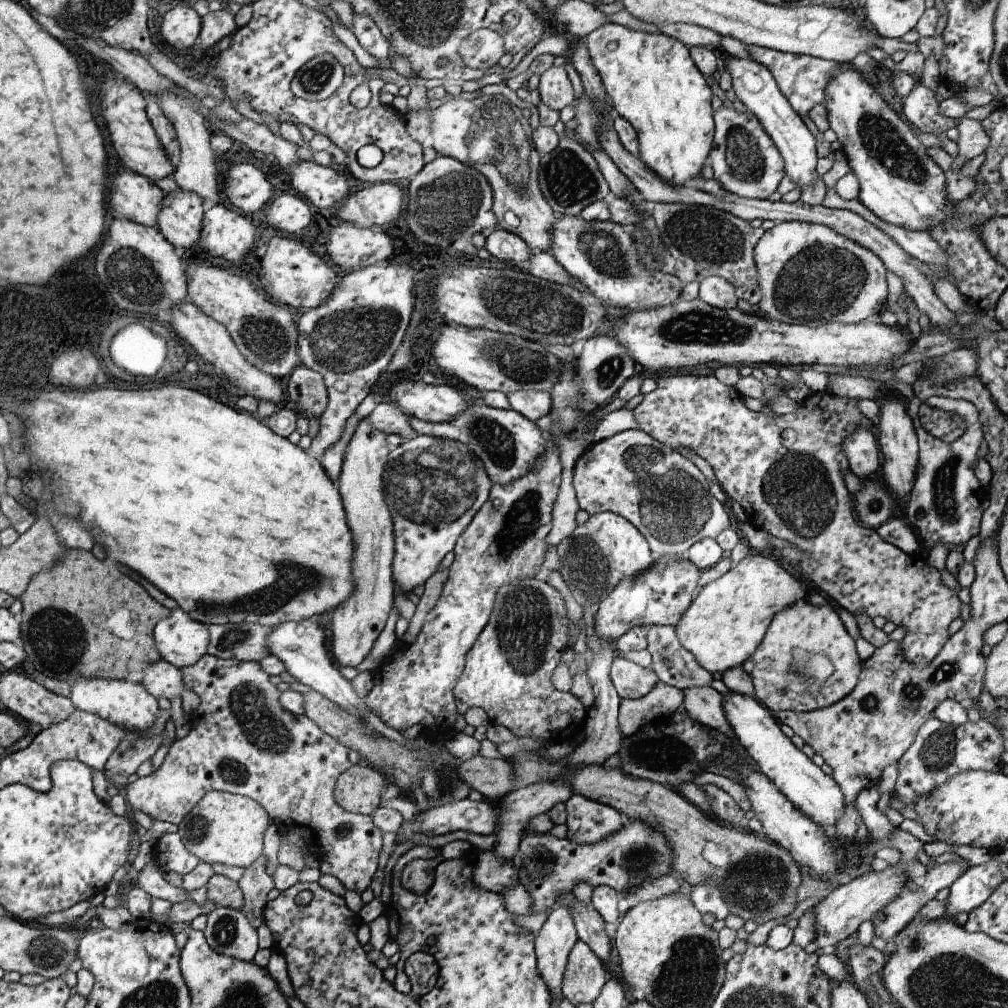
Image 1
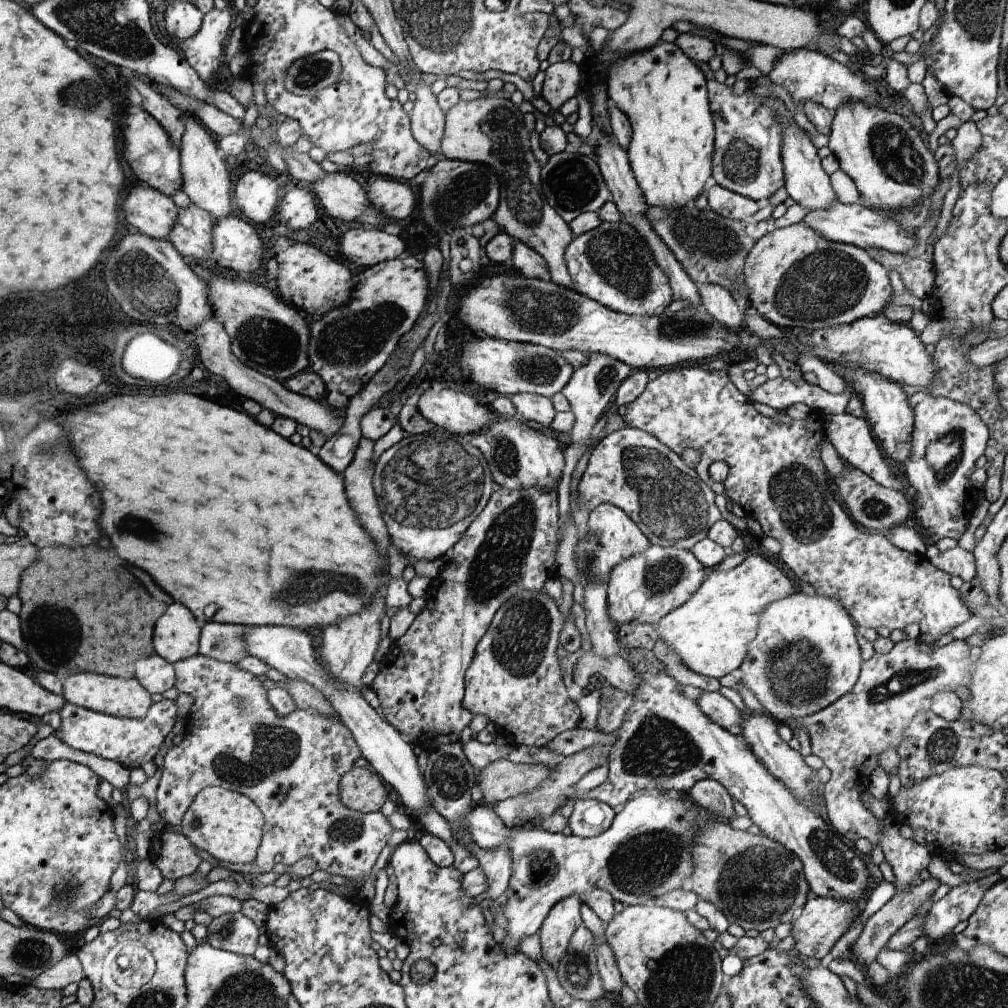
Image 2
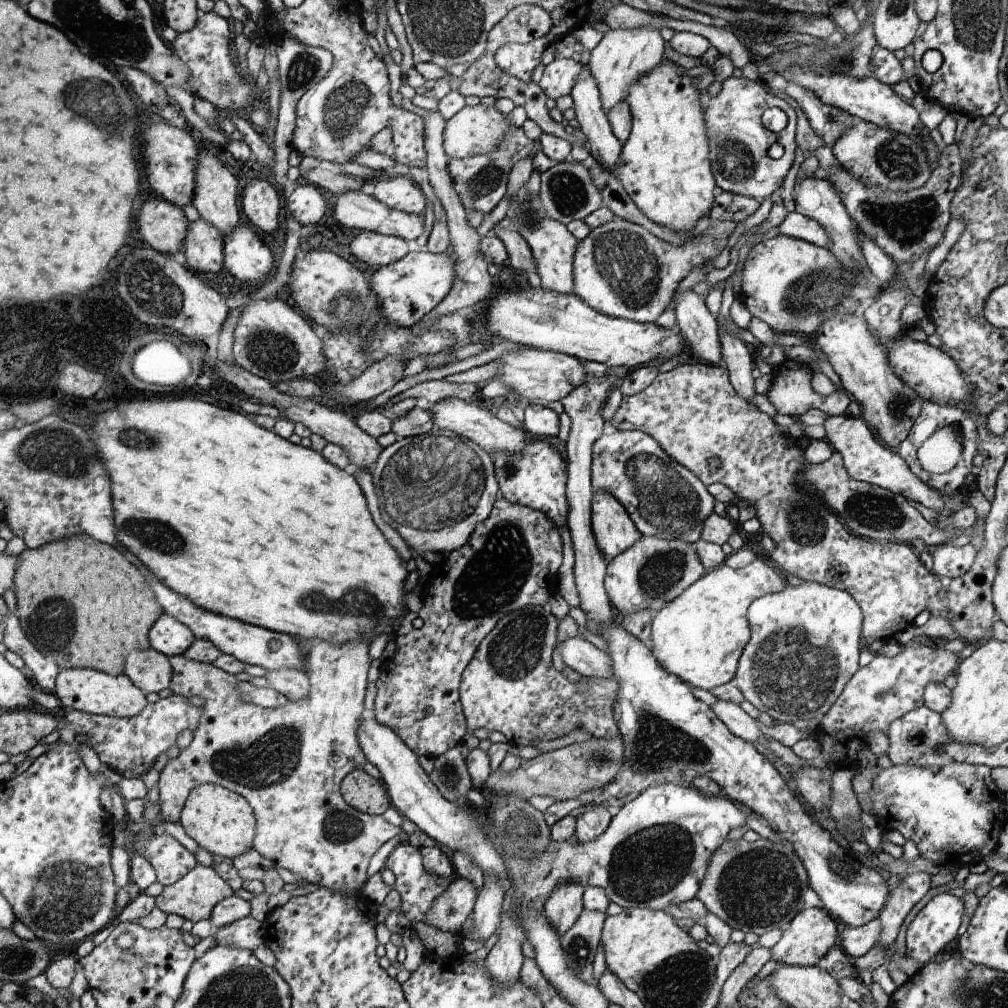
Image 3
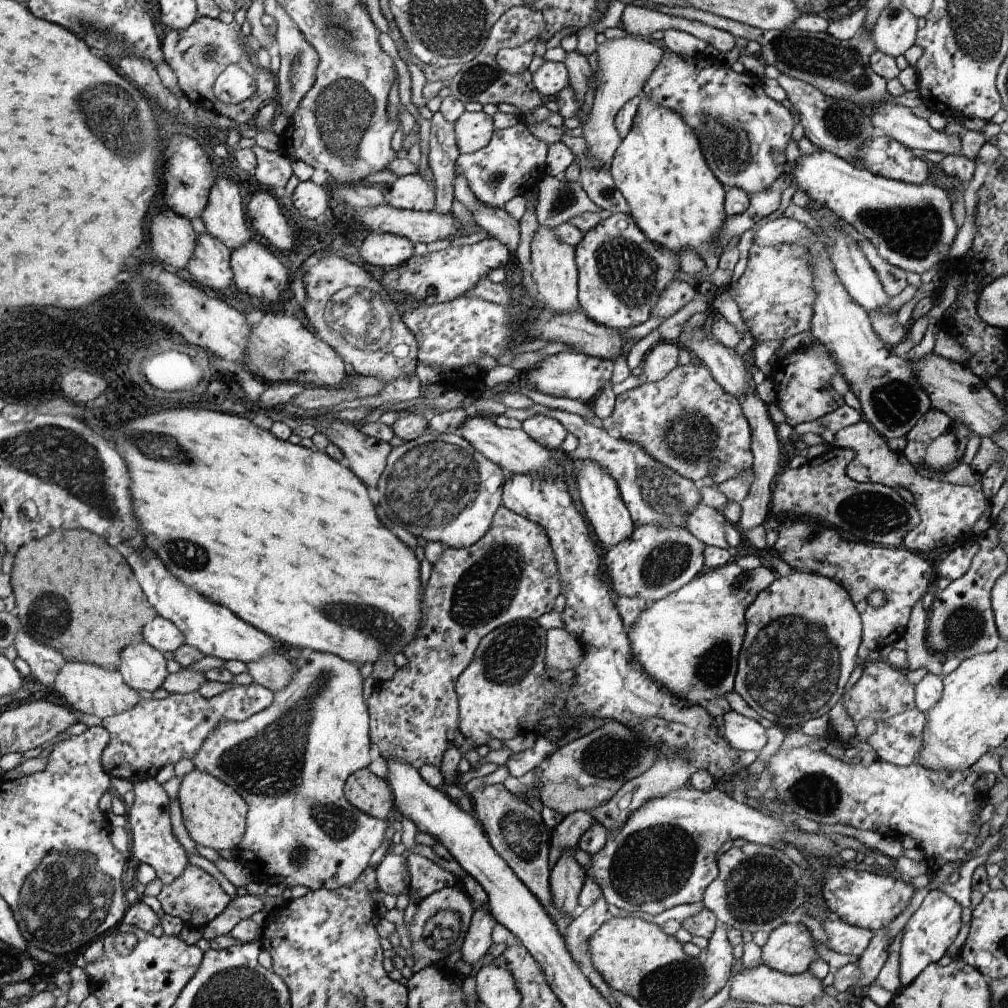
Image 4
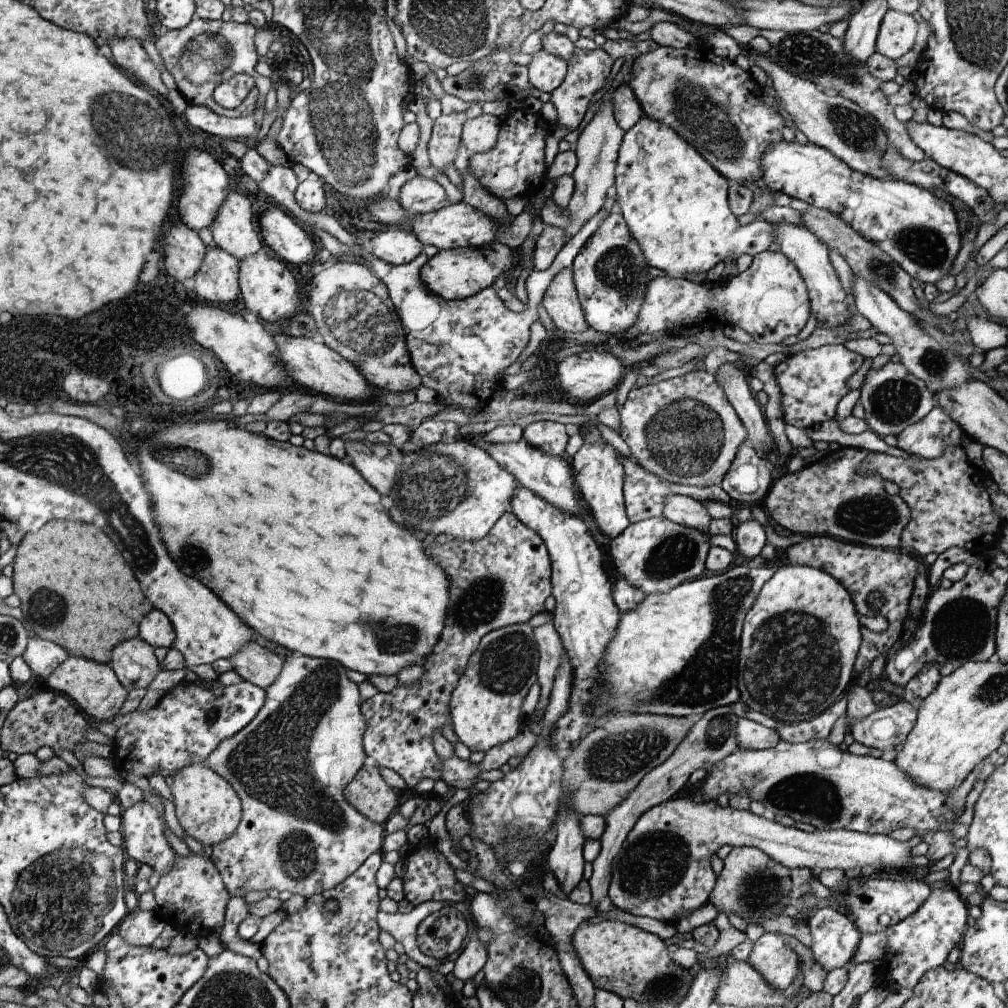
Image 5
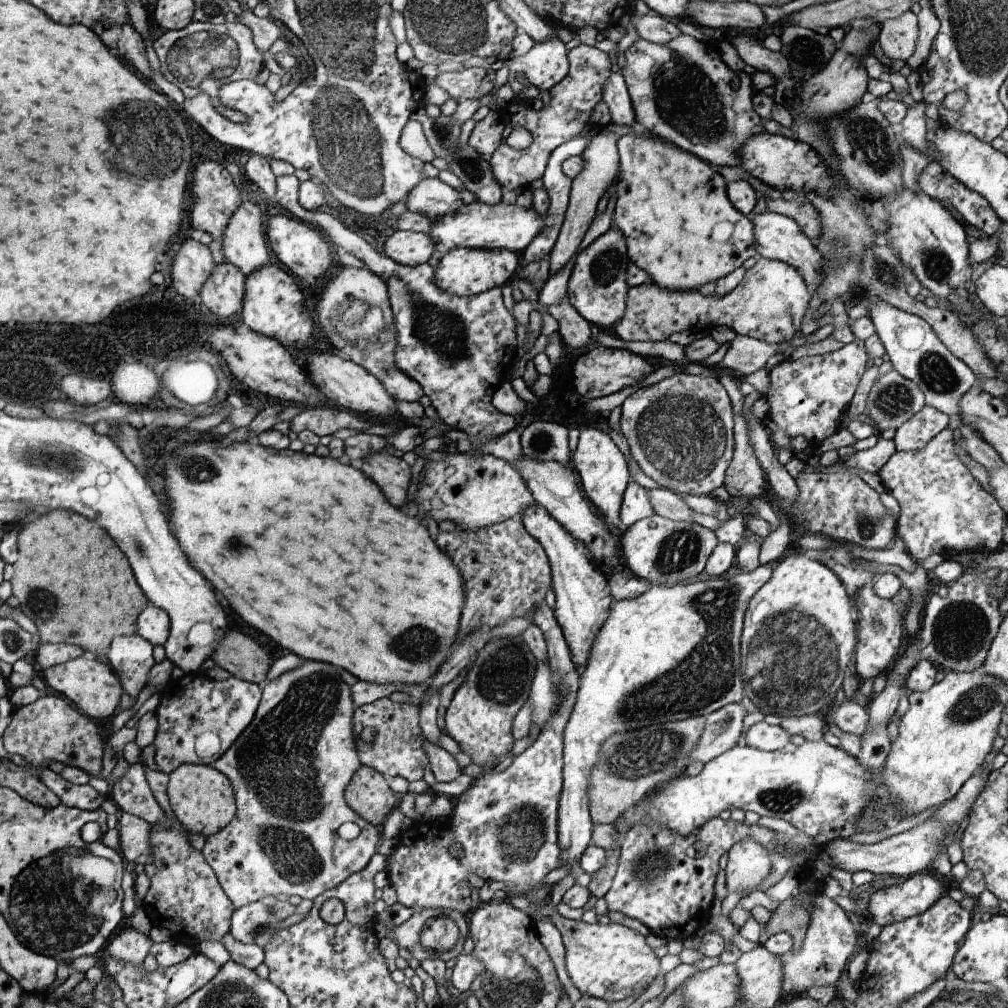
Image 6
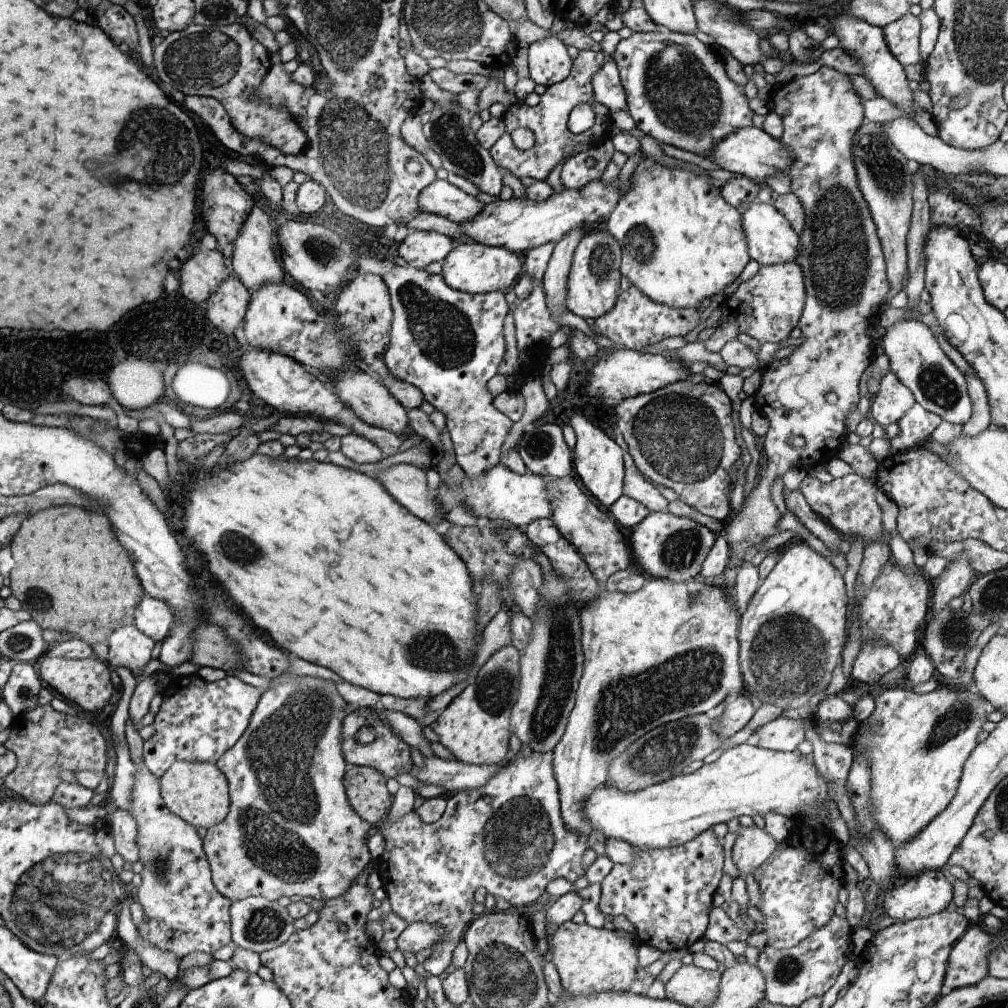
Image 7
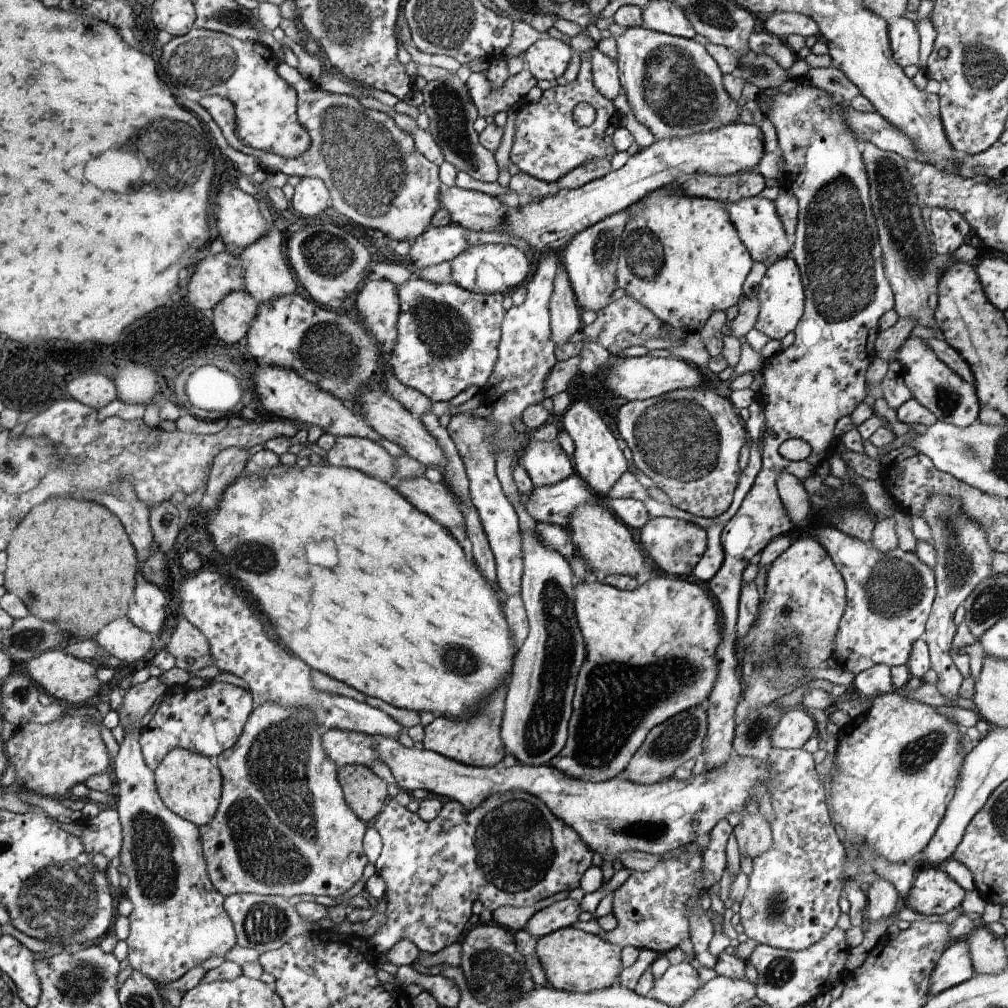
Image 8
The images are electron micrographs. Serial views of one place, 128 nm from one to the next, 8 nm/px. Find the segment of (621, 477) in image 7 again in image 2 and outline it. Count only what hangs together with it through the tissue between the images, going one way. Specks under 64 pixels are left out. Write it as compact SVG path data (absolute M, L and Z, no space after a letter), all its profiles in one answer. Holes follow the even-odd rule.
M606 504L598 505L587 520L588 532L584 539L577 541L575 548L578 576L584 586L586 580L594 578L593 582L606 583L613 568L627 558L646 552L651 545L646 534L620 507Z

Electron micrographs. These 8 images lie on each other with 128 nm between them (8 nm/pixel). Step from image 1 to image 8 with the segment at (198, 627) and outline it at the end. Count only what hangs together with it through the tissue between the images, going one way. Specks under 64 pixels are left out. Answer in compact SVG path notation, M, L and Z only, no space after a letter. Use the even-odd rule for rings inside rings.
M140 580L134 598L130 598L127 617L143 631L157 636L171 610L172 598L164 590Z

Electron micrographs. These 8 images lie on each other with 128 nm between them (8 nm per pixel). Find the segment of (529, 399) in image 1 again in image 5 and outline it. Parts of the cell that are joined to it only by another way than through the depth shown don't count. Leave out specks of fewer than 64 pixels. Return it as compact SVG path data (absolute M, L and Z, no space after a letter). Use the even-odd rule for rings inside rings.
M535 421L523 429L523 437L530 446L548 454L566 454L569 434L565 425L555 421Z

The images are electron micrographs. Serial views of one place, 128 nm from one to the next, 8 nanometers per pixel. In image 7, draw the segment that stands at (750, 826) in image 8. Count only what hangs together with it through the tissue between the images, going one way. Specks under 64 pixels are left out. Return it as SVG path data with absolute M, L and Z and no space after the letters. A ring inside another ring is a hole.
M757 826L741 830L732 848L732 858L738 868L738 876L745 880L746 876L758 870L776 851L776 844L768 832Z

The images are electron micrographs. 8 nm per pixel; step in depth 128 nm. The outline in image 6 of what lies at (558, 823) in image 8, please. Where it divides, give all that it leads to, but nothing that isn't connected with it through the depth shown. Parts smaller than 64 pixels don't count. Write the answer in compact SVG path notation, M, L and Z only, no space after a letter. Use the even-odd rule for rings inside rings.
M541 602L531 618L544 633L551 679L561 685L561 703L535 741L514 757L504 772L493 769L484 772L468 790L454 799L454 813L446 823L434 819L423 826L422 820L419 820L408 830L400 831L386 866L389 884L397 892L397 902L411 908L414 913L429 908L442 909L443 914L452 918L460 928L460 940L452 950L442 952L438 958L426 958L420 962L437 984L448 983L445 962L458 958L465 941L471 937L465 919L466 914L471 912L468 874L474 873L486 881L478 892L479 898L488 902L497 890L524 895L526 891L541 887L544 877L564 862L557 830L564 788L564 734L577 700L580 675L553 608ZM455 842L464 847L464 856L460 859L454 858L448 851L450 844Z

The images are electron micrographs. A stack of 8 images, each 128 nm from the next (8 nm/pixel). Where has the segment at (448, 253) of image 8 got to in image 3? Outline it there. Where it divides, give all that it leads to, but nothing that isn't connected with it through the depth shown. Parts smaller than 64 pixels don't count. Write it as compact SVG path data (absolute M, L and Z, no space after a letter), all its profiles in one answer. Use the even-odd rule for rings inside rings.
M376 231L361 232L352 240L350 248L356 258L370 266L389 265L409 253L406 239Z

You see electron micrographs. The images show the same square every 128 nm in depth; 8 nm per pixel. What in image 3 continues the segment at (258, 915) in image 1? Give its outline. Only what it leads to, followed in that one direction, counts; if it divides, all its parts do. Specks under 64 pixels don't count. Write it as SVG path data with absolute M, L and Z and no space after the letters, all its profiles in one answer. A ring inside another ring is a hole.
M366 640L346 641L341 645L334 642L320 641L315 643L311 648L311 652L307 654L307 659L303 670L309 675L309 695L304 700L298 702L288 701L283 707L278 708L262 708L258 705L253 705L242 700L242 694L238 690L238 681L235 675L222 670L214 663L203 663L189 659L186 655L172 657L173 661L173 678L172 684L169 688L173 691L174 695L184 695L185 697L191 695L200 695L204 697L204 716L200 720L200 724L193 732L193 739L189 746L184 748L181 753L175 758L167 760L167 764L161 770L159 775L159 801L158 804L161 808L161 818L168 822L178 822L181 817L181 812L185 807L185 802L190 796L193 789L204 783L212 783L213 785L220 785L224 788L242 795L247 798L250 806L256 812L257 817L257 834L253 840L253 848L256 849L264 858L273 860L278 868L289 877L295 874L300 874L302 880L307 880L308 883L316 883L321 887L326 887L332 891L340 891L340 888L354 888L360 890L364 886L366 880L366 868L370 858L376 854L376 850L388 842L390 838L394 838L398 832L402 831L400 827L392 826L390 822L386 821L383 815L369 815L363 811L356 810L351 807L349 803L343 798L341 793L341 782L345 780L345 776L352 773L353 770L362 769L368 762L365 751L359 740L360 732L360 718L364 712L364 694L366 694L366 676L370 670L370 656L368 656L368 643Z

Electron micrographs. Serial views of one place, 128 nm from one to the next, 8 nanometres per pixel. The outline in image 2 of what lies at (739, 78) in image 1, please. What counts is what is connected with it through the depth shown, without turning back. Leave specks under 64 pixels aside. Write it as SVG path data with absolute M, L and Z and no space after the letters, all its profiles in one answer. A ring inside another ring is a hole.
M790 121L785 126L784 162L786 175L786 191L795 203L807 206L809 210L827 209L837 200L830 177L820 164L818 149L808 137L807 132Z

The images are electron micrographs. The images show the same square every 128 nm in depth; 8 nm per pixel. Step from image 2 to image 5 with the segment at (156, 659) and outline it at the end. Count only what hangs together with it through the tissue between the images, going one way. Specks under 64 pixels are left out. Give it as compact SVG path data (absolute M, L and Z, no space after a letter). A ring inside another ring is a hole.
M144 639L125 640L113 650L113 660L109 664L124 683L126 690L146 688L156 678L160 662L156 660L154 648Z

